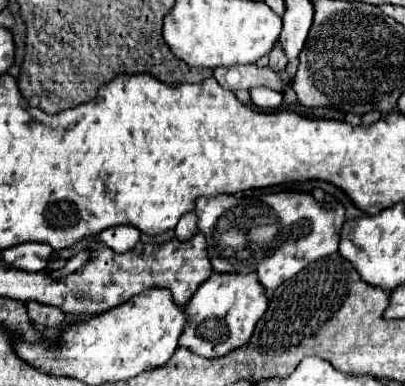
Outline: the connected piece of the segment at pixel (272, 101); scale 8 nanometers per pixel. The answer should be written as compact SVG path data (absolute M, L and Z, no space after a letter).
M256 87L256 89L250 89L250 101L260 109L276 109L282 103L282 95L272 89Z

